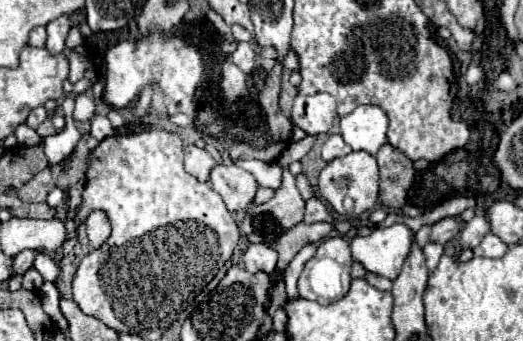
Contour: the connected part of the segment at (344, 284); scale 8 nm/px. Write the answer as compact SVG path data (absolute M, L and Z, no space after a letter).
M342 236L324 240L316 254L306 262L300 278L298 278L298 294L306 300L314 300L318 304L330 304L346 296L350 288L350 268L352 268L352 254L348 242Z

